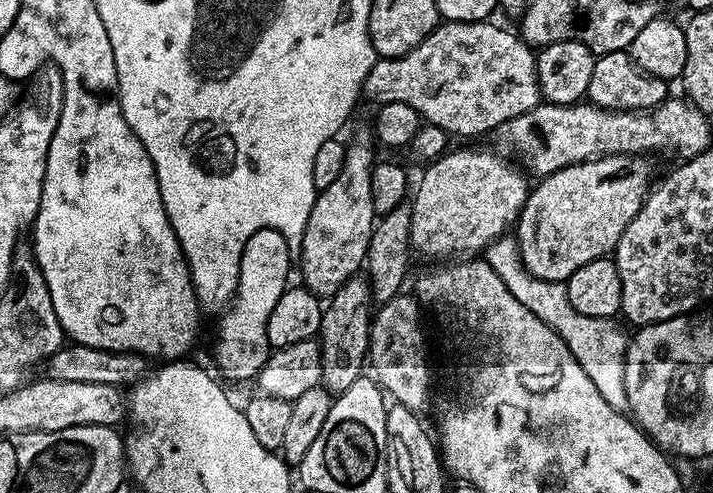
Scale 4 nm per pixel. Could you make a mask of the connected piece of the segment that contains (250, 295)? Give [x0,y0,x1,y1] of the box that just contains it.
[216,228,293,381]

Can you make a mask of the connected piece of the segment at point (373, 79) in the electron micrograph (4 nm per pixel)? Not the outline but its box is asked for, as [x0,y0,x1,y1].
[363,20,542,137]

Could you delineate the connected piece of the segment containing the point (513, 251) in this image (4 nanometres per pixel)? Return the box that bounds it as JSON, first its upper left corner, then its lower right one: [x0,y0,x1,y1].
[486,234,629,413]

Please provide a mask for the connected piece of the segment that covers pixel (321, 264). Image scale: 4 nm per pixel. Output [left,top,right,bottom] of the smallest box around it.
[298,131,378,298]

